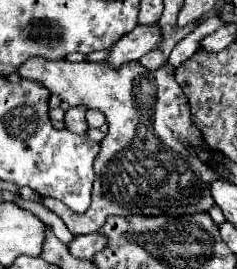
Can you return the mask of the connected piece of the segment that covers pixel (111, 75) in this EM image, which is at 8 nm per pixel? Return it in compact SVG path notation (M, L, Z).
M31 57L17 69L21 79L35 81L49 89L51 93L59 95L69 105L85 105L87 109L99 109L105 113L109 131L107 139L101 141L101 153L95 159L95 183L93 183L93 201L91 207L83 213L71 213L61 201L55 199L41 199L41 203L57 213L63 219L67 229L73 235L95 233L101 229L107 217L111 215L193 215L203 213L213 207L213 199L209 197L209 181L219 179L209 165L201 165L197 157L193 157L193 149L189 145L205 145L203 137L197 133L197 127L191 125L189 101L181 87L175 81L175 67L163 65L155 71L145 69L139 61L129 61L121 65L121 69L109 69L105 63L69 63L69 61L49 61L45 57Z

